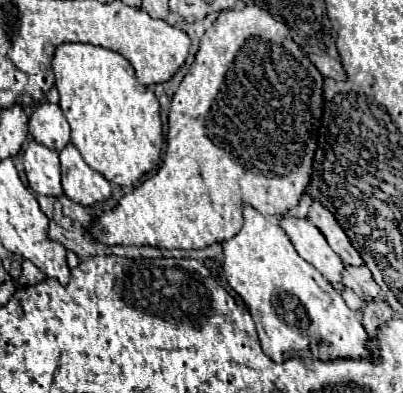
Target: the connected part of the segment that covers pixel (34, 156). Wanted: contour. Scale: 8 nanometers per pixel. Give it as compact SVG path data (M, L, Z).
M30 141L28 149L24 151L24 173L28 177L28 185L38 195L62 195L60 185L60 161L58 153Z

